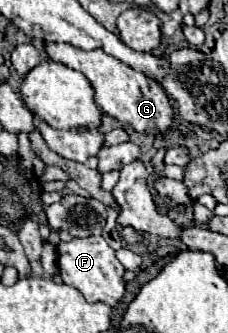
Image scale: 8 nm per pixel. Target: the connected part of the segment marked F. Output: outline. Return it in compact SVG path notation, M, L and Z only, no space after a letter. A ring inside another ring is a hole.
M99 235L89 237L73 237L71 241L61 241L57 245L57 267L63 283L79 289L87 301L103 301L115 307L119 299L125 295L125 267L115 257L115 251L107 245L107 241Z

